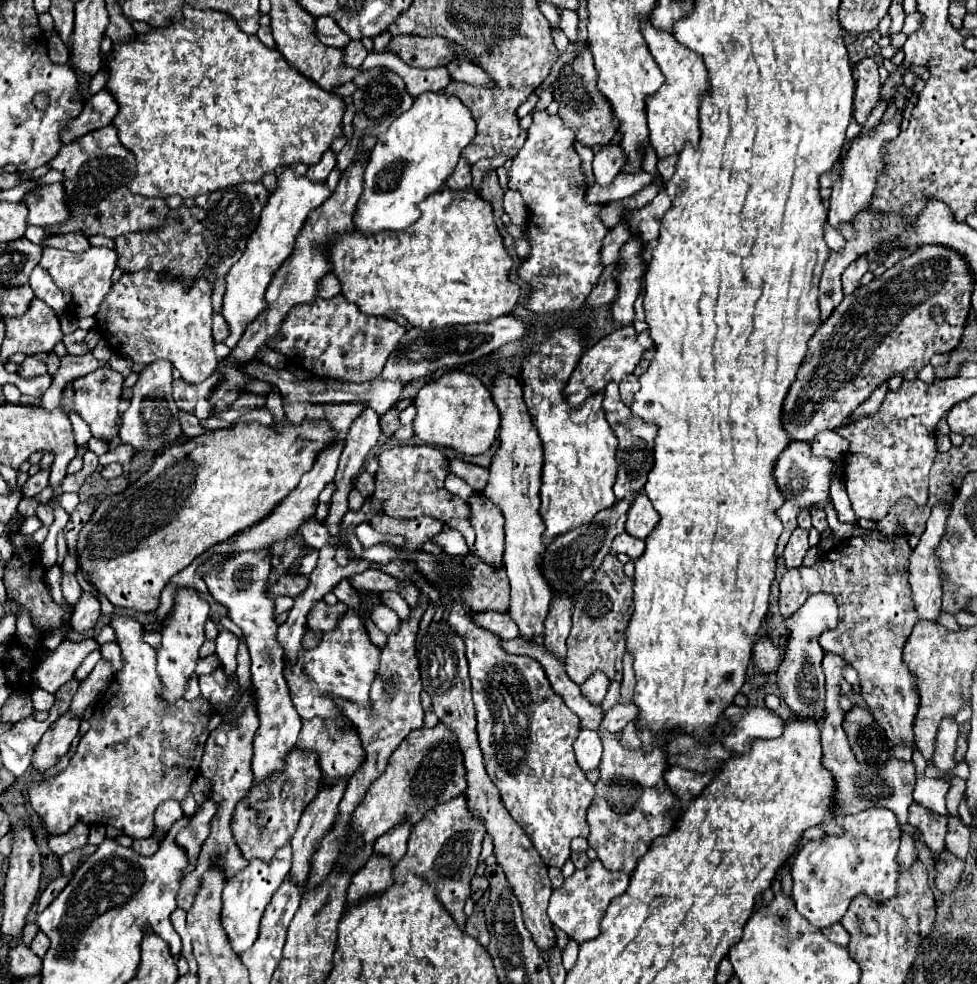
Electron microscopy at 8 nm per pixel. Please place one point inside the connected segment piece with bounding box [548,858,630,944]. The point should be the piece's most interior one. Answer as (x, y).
(576, 907)

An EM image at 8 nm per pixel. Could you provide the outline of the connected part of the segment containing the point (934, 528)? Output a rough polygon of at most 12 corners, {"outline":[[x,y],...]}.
{"outline":[[952,502],[932,506],[910,556],[910,586],[920,620],[936,620],[942,570],[936,546]]}

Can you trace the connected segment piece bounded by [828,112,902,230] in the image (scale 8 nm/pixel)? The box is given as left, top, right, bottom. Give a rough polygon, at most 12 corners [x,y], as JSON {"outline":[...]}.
{"outline":[[898,112],[854,140],[832,186],[828,224],[854,222],[884,170],[882,148],[900,134]]}

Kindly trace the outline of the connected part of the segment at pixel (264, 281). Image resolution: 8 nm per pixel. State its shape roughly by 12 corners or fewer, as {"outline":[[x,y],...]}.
{"outline":[[278,176],[246,252],[226,276],[234,348],[326,184]]}

